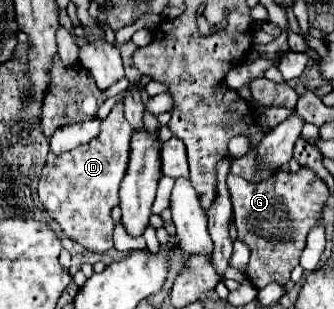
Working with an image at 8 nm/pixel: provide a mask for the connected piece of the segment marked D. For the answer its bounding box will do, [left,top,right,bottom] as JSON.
[38,102,134,252]

